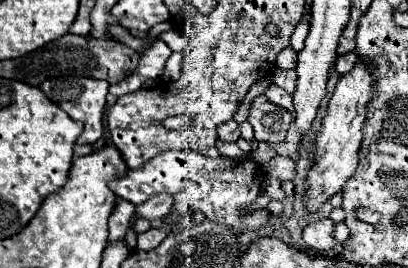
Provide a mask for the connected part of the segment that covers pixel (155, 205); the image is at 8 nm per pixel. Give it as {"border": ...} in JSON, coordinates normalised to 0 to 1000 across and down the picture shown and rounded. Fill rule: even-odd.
{"border":[[[380,728],[375,743],[360,743],[336,772],[336,802],[375,825],[380,810],[414,802],[419,765],[424,765],[424,728]]]}

